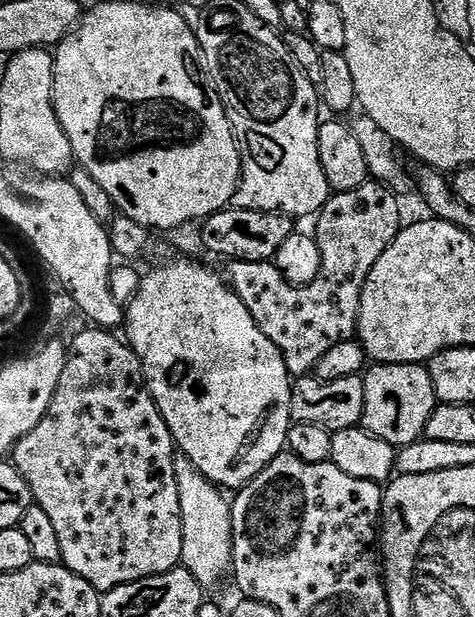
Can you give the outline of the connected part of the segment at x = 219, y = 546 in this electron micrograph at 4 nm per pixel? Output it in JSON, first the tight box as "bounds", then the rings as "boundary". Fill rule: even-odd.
{"bounds":[174,456,232,592],"boundary":[[[183,456],[177,457],[174,464],[174,476],[178,480],[178,504],[182,504],[182,556],[180,561],[183,569],[198,580],[205,592],[216,590],[224,582],[224,577],[232,574],[232,508],[225,491],[216,486],[194,464]]]}

